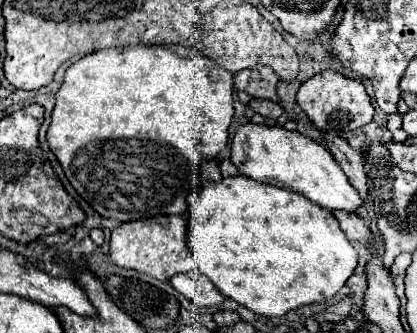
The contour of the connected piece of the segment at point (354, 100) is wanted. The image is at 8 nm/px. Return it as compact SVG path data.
M324 70L320 74L314 74L306 82L302 82L298 88L296 100L300 108L308 114L314 128L336 136L342 136L346 132L352 132L368 124L374 116L374 108L370 104L370 96L366 94L364 84L358 78L348 78L336 70Z

